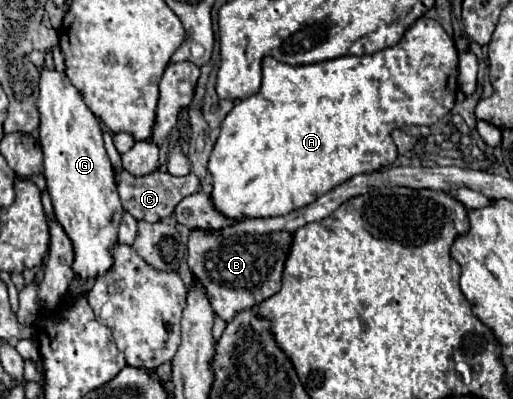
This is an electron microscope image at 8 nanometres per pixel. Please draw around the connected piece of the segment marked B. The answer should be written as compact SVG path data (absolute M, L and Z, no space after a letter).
M195 228L191 230L187 242L187 262L193 276L207 288L207 298L215 314L229 322L235 312L253 308L279 292L291 242L291 232L221 236L217 232Z

